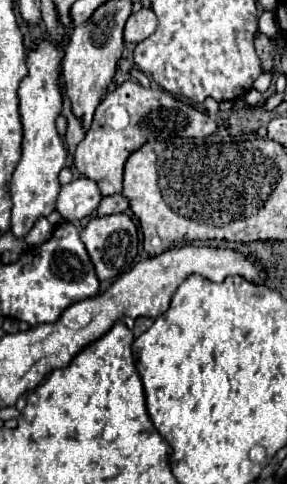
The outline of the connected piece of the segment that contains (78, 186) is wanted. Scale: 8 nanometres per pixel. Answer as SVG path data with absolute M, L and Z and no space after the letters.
M80 177L68 185L62 185L56 201L56 211L62 215L64 221L74 223L92 215L100 201L102 195L98 185L86 177Z

